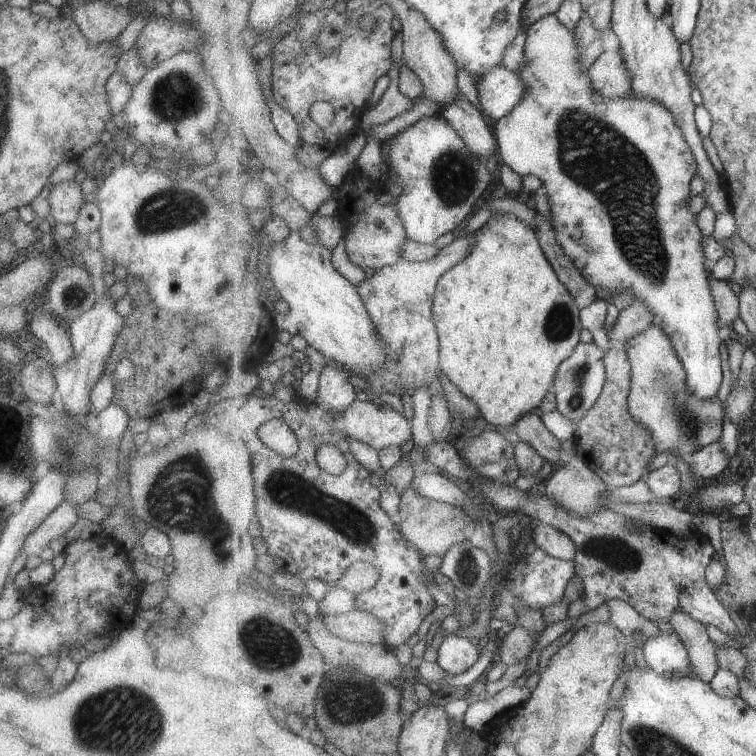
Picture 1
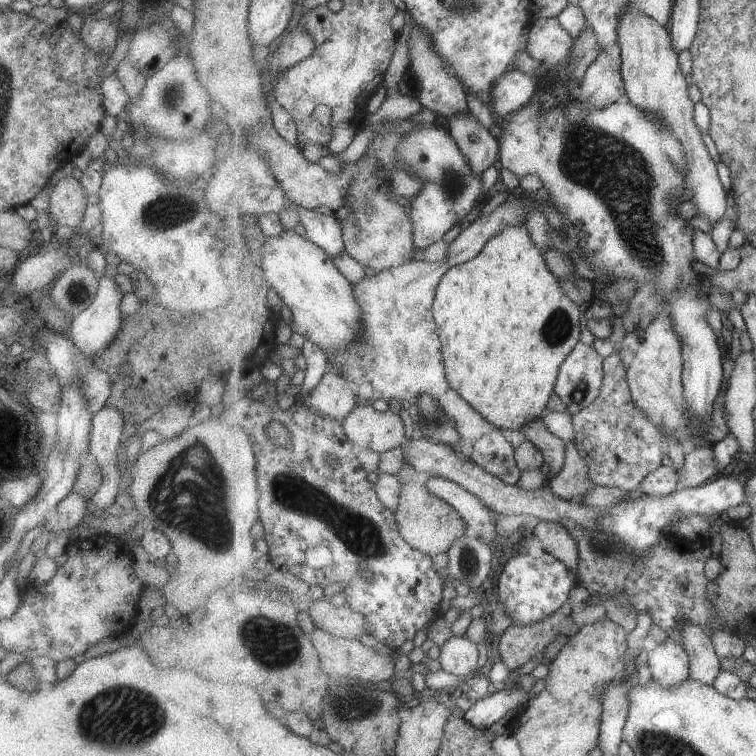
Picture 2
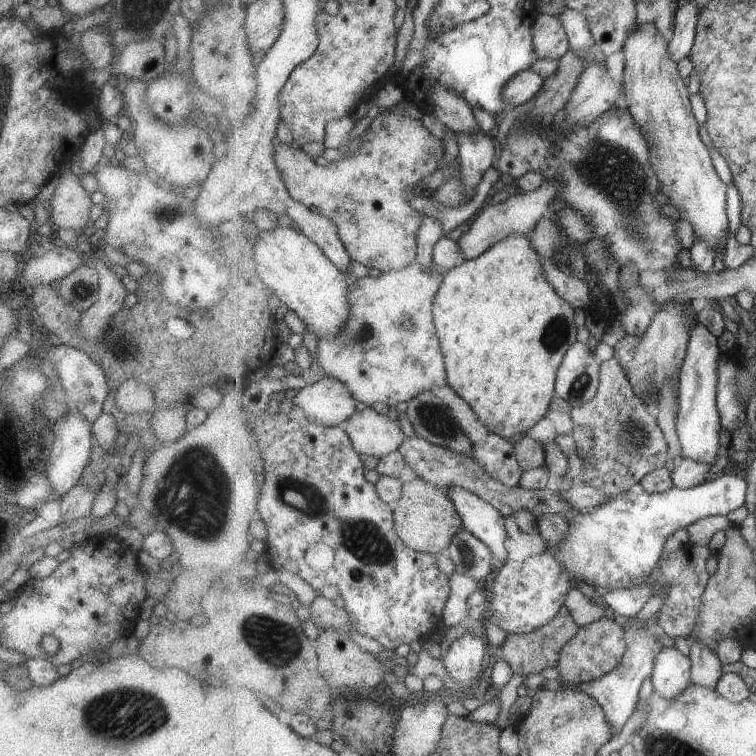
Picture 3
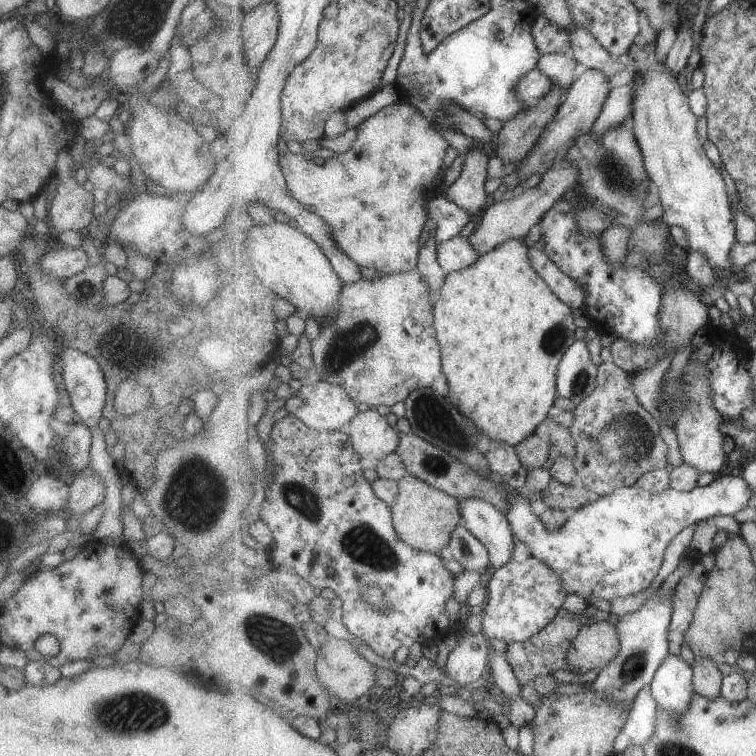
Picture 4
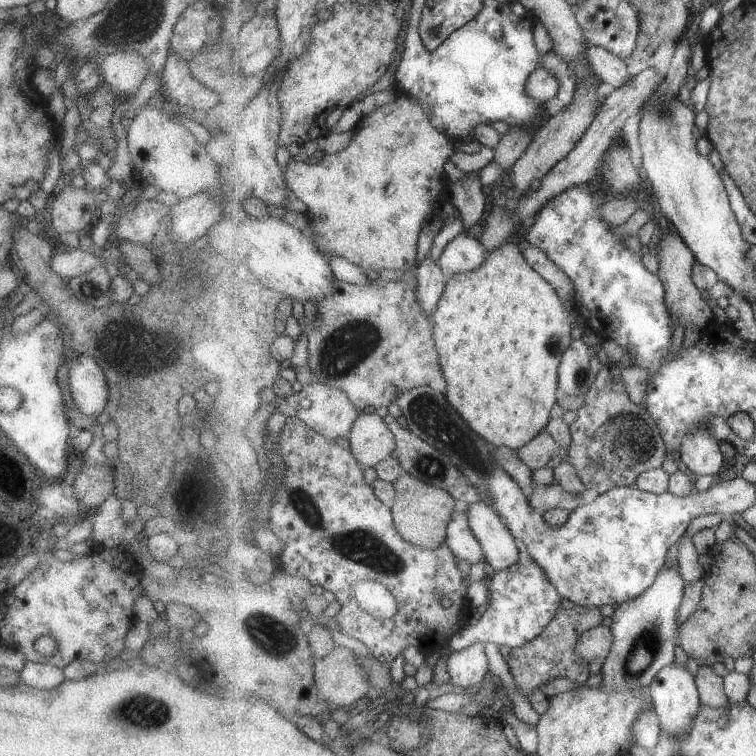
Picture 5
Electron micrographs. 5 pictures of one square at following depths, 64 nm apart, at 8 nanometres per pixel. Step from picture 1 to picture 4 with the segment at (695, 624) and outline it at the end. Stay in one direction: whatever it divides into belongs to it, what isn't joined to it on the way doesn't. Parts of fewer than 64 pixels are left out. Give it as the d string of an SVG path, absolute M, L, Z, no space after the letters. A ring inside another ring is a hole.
M695 656L694 688L695 691L708 700L716 700L722 696L723 677L717 663L704 657Z

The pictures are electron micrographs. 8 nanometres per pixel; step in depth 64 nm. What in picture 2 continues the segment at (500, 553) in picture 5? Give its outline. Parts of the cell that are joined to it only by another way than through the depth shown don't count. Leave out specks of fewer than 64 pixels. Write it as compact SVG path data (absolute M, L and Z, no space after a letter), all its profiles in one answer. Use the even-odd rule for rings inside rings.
M441 476L429 477L424 485L431 494L439 496L458 510L465 518L470 532L487 543L497 540L499 534L495 532L495 516L478 496L471 494L464 486Z

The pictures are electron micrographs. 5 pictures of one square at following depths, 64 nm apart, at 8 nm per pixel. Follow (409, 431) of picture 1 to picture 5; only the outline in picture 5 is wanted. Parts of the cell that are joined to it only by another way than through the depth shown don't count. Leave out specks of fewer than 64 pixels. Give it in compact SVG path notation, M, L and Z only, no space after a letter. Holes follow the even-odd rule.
M373 409L361 412L348 439L355 459L366 469L375 468L390 458L396 448L392 430Z

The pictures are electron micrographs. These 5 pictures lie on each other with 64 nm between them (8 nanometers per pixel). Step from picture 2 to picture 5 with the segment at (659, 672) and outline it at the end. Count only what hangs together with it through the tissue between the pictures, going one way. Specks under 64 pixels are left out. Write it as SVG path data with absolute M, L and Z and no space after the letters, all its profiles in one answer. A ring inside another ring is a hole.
M671 664L653 680L650 688L662 734L671 739L687 739L692 734L696 719L702 710L702 697L696 684L696 676L683 666Z

